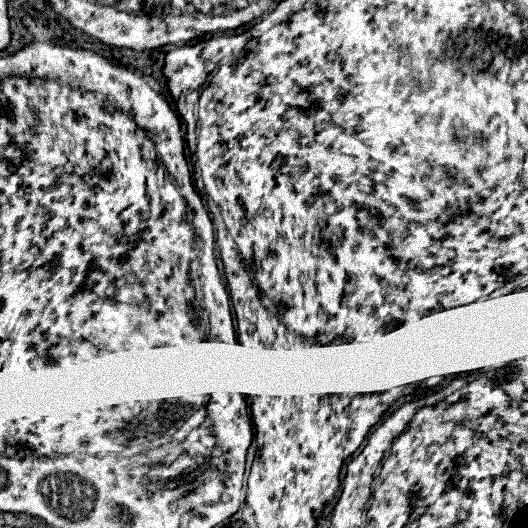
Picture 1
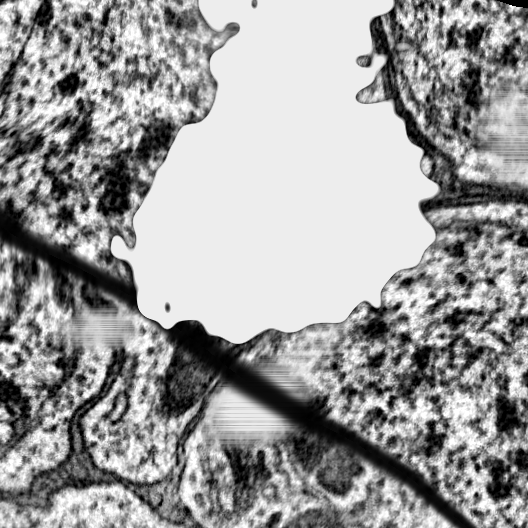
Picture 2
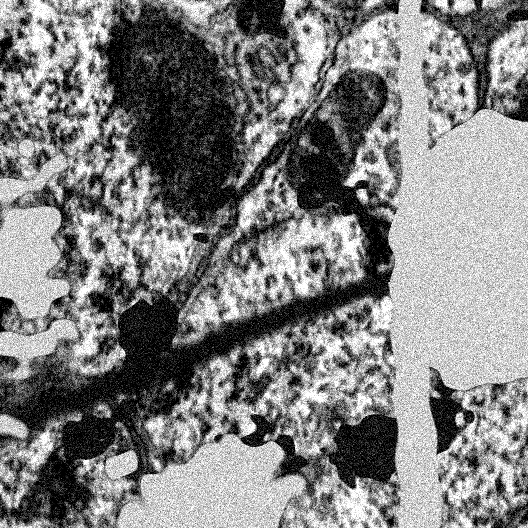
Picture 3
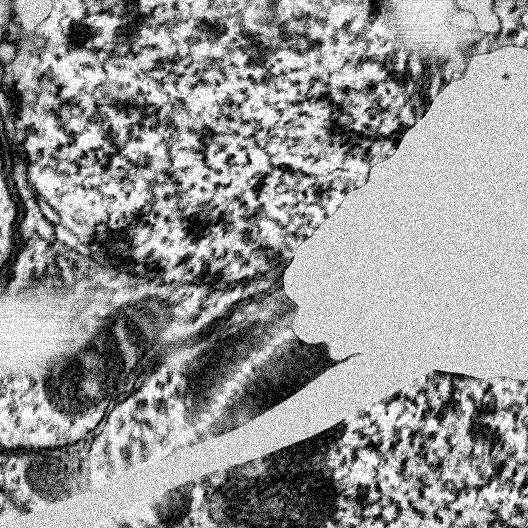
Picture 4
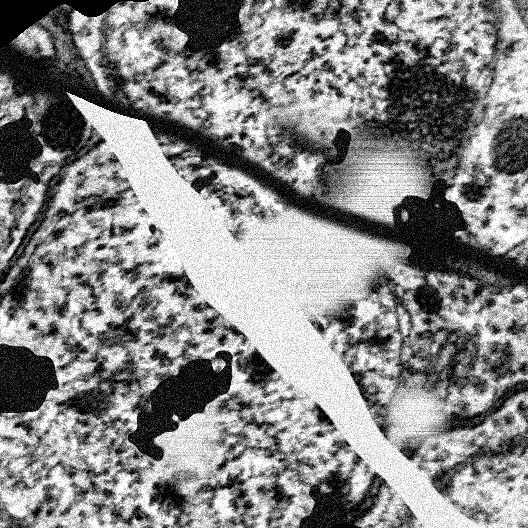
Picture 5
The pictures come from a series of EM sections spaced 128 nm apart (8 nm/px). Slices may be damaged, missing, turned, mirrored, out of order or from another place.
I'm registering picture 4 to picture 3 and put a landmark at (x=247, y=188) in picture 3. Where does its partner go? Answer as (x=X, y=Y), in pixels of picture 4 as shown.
(x=206, y=324)

